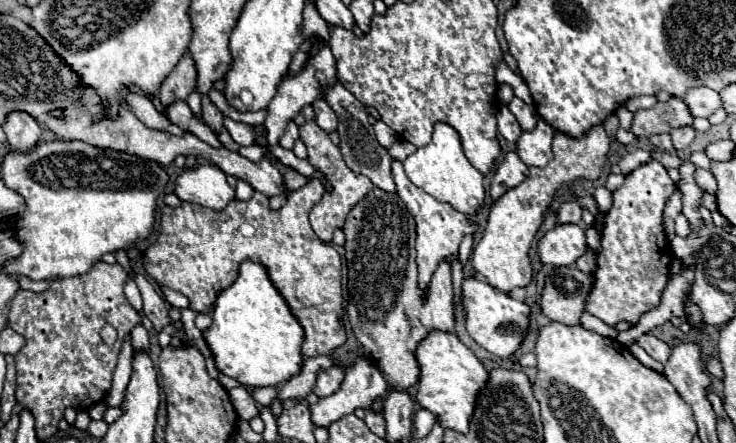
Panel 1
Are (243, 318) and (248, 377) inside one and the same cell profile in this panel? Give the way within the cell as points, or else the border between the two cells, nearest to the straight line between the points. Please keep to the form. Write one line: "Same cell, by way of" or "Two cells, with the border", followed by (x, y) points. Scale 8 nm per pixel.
Same cell, by way of (241, 349), (252, 372)

